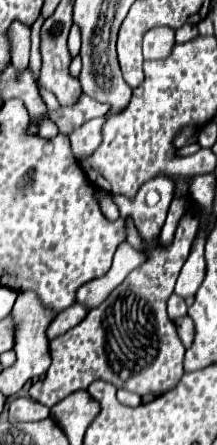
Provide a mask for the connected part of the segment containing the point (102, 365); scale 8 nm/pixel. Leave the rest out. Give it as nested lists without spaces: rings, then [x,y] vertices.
[[[185,213],[169,247],[155,247],[147,261],[131,271],[97,309],[91,309],[77,327],[51,341],[53,363],[45,379],[31,385],[29,393],[33,399],[53,407],[69,393],[87,389],[95,379],[105,379],[141,397],[167,393],[181,381],[185,373],[185,347],[179,341],[173,321],[167,317],[167,299],[173,293],[195,233],[197,217]]]

